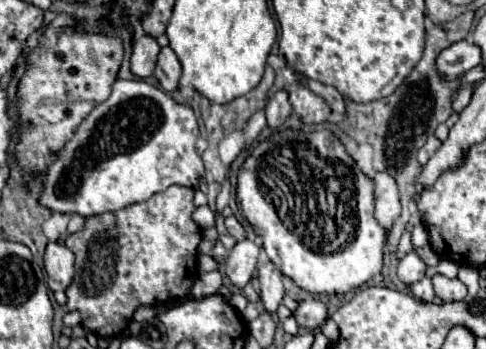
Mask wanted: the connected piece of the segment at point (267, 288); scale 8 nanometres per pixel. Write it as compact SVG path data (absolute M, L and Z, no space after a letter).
M263 263L257 267L261 283L261 301L269 313L275 313L283 299L283 273L273 263Z

